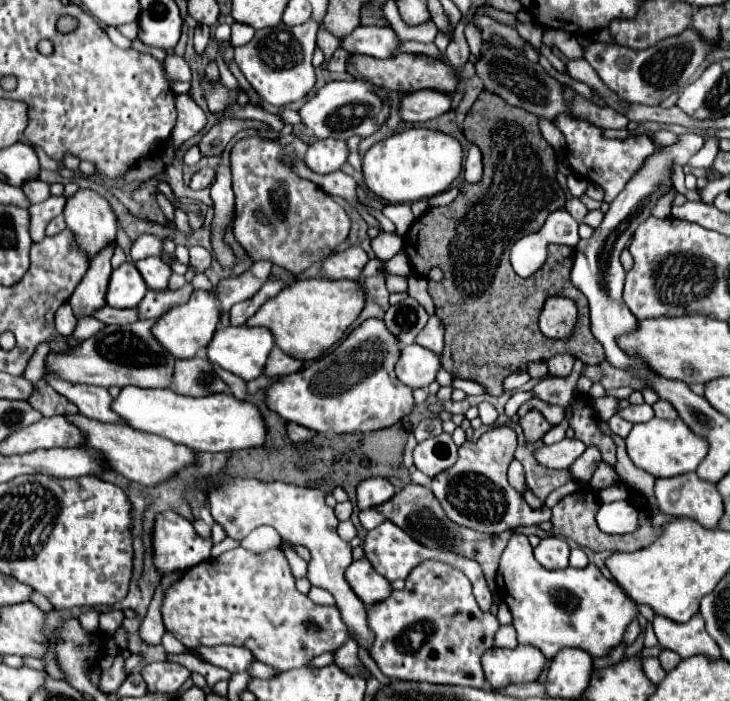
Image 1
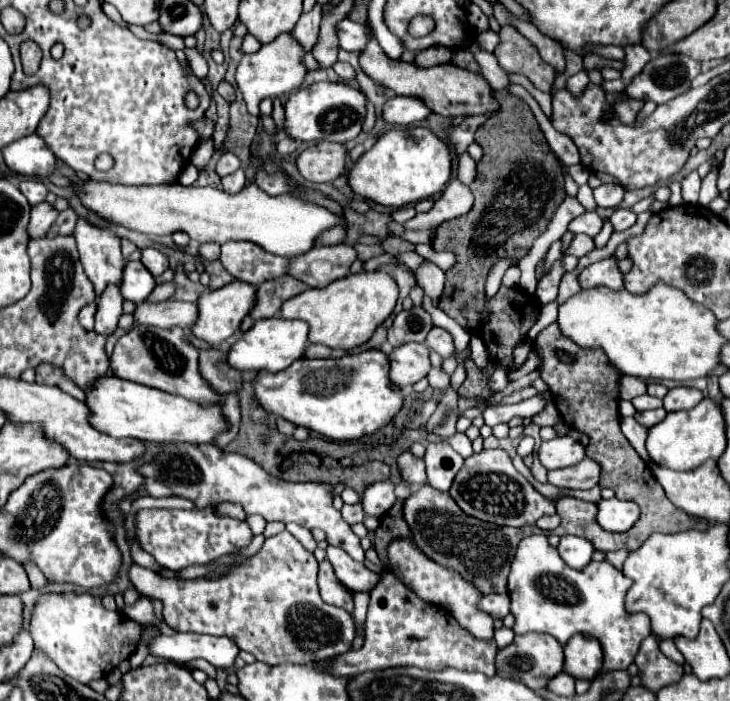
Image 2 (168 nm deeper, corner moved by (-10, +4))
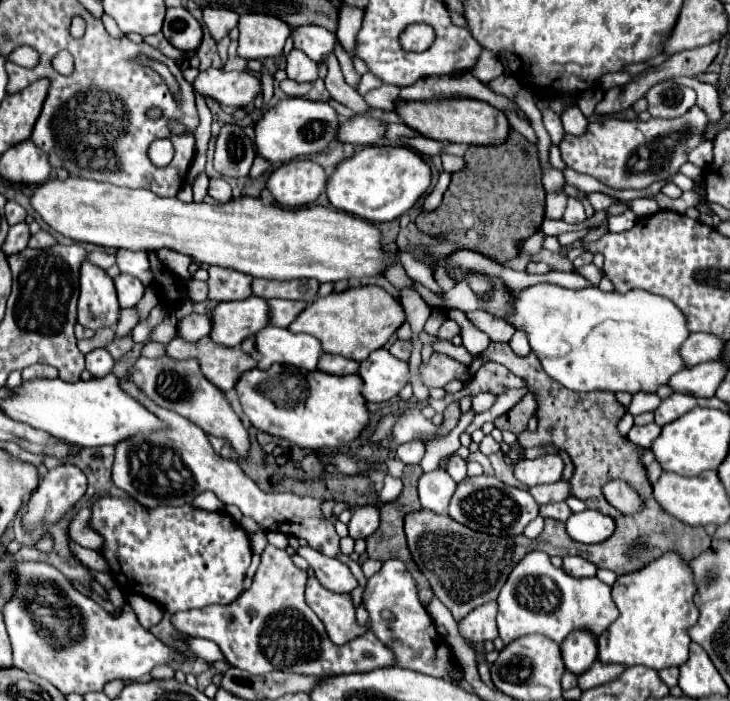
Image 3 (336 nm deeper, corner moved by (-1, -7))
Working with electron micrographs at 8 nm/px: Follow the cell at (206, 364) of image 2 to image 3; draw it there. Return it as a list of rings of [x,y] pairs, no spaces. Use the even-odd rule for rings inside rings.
[[[209,338],[197,340],[193,344],[171,340],[167,346],[167,354],[177,360],[197,360],[205,378],[221,392],[235,388],[241,374],[257,366],[257,360],[239,350],[239,347],[221,348]]]

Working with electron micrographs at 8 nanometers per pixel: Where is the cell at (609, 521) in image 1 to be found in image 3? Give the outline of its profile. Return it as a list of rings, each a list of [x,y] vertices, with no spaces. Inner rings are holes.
[[[585,510],[579,514],[573,514],[567,522],[569,536],[581,544],[597,544],[613,536],[615,532],[615,520],[611,516],[605,516],[597,510]]]

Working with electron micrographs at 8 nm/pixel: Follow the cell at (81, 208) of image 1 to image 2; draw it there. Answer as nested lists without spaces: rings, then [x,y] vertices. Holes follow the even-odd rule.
[[[78,219],[74,229],[74,239],[78,243],[80,261],[88,279],[94,285],[96,299],[102,295],[106,285],[118,285],[122,281],[124,257],[120,251],[120,239],[110,229],[96,229],[86,219]]]

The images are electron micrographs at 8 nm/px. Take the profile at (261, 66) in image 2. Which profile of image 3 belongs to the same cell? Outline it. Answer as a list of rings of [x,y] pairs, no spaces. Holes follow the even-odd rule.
[[[215,68],[201,72],[193,82],[193,88],[199,90],[205,98],[209,96],[231,108],[245,108],[253,104],[255,98],[263,92],[263,84],[255,74],[247,70],[223,72]]]

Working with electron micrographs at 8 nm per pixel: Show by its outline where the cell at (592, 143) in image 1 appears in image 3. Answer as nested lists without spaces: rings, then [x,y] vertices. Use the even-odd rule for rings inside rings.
[[[697,104],[693,108],[689,108],[689,112],[685,112],[683,116],[669,118],[669,120],[667,118],[651,118],[651,120],[643,122],[643,120],[619,120],[619,118],[609,116],[599,122],[589,122],[585,134],[581,134],[581,136],[565,134],[559,144],[559,150],[561,150],[563,162],[569,168],[573,168],[575,172],[581,172],[581,174],[589,174],[609,188],[645,190],[653,182],[665,180],[665,178],[679,172],[681,164],[687,162],[689,150],[693,150],[695,146],[699,146],[705,140],[707,126],[709,126],[709,116]]]

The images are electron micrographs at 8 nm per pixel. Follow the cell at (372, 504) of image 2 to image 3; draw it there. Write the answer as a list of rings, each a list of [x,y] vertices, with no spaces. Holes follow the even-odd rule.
[[[365,504],[353,510],[353,518],[349,522],[349,536],[351,538],[367,538],[379,528],[381,516],[377,504]]]

